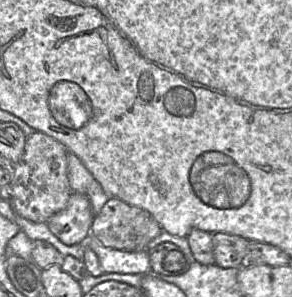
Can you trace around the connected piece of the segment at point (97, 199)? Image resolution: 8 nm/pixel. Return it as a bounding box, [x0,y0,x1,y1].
[67,151,111,216]

